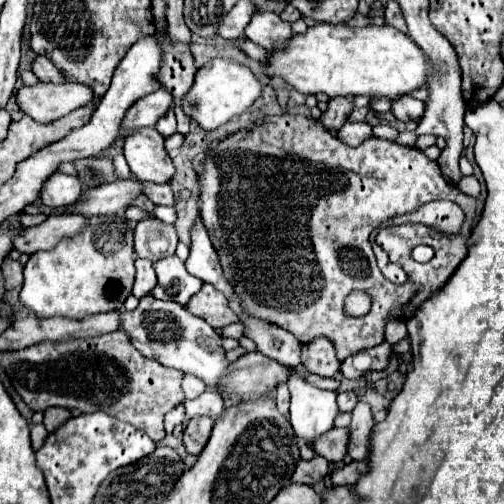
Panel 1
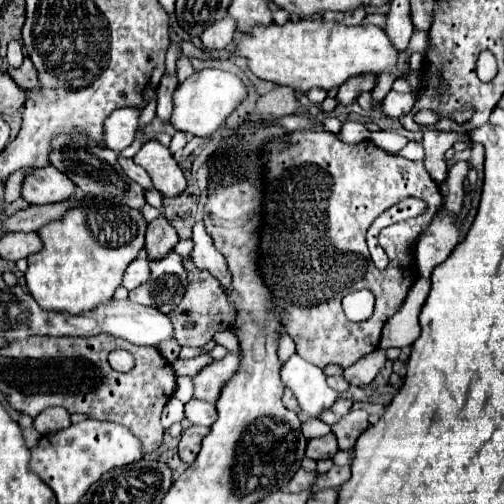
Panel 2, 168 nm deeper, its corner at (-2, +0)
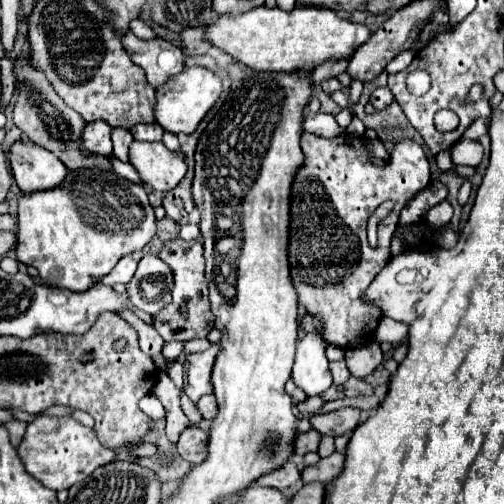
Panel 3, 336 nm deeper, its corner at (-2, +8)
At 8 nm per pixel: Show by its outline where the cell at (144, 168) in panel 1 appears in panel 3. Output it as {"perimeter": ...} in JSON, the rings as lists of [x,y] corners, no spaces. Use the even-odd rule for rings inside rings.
{"perimeter":[[[133,140],[129,148],[129,162],[137,168],[141,178],[159,192],[173,190],[187,172],[181,156],[167,150],[163,142]]]}

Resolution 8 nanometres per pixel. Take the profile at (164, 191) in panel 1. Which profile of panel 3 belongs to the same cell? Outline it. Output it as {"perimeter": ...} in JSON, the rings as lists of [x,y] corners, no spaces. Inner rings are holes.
{"perimeter":[[[115,128],[111,138],[113,138],[113,156],[119,158],[121,162],[129,162],[129,144],[133,142],[131,132],[123,128]]]}

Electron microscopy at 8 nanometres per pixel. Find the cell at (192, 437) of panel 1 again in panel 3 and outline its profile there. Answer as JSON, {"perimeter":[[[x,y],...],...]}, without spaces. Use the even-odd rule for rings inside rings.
{"perimeter":[[[199,426],[185,428],[183,434],[179,436],[179,442],[177,442],[181,458],[185,458],[191,464],[199,464],[205,458],[207,438],[209,438],[209,434],[205,430],[201,430]]]}

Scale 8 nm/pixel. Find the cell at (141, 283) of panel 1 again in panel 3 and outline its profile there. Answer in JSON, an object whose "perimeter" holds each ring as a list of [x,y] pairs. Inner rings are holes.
{"perimeter":[[[123,256],[123,258],[119,260],[119,264],[113,268],[113,272],[109,272],[109,274],[105,276],[105,280],[101,280],[101,282],[107,284],[107,286],[113,286],[113,284],[117,284],[117,282],[127,284],[127,282],[133,278],[135,270],[137,270],[137,260],[133,260],[131,256]]]}

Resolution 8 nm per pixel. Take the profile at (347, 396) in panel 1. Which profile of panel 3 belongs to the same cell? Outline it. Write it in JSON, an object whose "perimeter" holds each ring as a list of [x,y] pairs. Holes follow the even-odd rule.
{"perimeter":[[[317,396],[317,398],[307,398],[305,402],[297,404],[297,408],[299,408],[299,412],[301,412],[303,416],[313,416],[313,414],[317,414],[317,412],[321,410],[323,404],[325,404],[325,400],[323,400],[321,396]]]}

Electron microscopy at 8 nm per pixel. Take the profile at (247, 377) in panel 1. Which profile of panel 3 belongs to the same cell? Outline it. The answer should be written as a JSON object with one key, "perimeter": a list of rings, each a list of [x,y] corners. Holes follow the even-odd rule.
{"perimeter":[[[213,344],[205,352],[187,354],[183,390],[187,392],[191,402],[197,402],[201,396],[211,394],[211,368],[215,364],[217,354],[219,354],[219,346],[217,344]]]}

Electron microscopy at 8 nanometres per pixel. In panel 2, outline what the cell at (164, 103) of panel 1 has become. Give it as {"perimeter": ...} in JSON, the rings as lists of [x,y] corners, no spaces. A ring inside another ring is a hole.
{"perimeter":[[[119,108],[113,110],[111,116],[105,120],[105,132],[103,132],[103,146],[121,152],[127,148],[137,132],[141,112],[135,108]]]}

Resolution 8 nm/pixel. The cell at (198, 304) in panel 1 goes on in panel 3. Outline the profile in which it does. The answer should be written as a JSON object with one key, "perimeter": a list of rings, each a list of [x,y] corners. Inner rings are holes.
{"perimeter":[[[175,238],[173,242],[167,242],[161,252],[161,260],[173,268],[175,274],[175,286],[173,286],[173,302],[169,302],[157,316],[153,316],[155,330],[167,340],[195,340],[195,338],[207,338],[209,330],[213,328],[213,314],[207,298],[209,280],[205,278],[205,256],[203,256],[203,242],[201,240],[181,240]]]}

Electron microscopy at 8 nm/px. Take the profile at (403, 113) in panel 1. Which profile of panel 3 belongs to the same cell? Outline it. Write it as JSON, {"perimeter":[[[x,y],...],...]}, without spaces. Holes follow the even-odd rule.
{"perimeter":[[[381,86],[381,88],[377,88],[377,90],[371,94],[371,104],[373,104],[377,110],[387,108],[391,102],[393,102],[393,94],[391,94],[391,90],[389,90],[387,86]]]}

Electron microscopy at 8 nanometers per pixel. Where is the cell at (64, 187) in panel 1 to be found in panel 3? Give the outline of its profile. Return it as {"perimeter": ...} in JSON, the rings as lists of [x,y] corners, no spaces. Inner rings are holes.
{"perimeter":[[[13,144],[9,164],[23,194],[59,188],[67,176],[67,168],[63,166],[63,162],[53,152],[37,144]]]}

